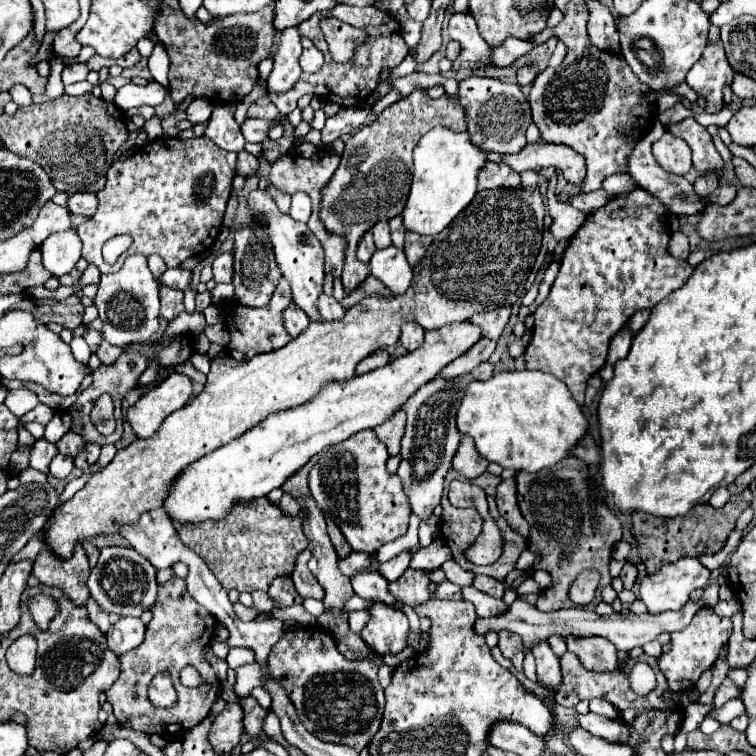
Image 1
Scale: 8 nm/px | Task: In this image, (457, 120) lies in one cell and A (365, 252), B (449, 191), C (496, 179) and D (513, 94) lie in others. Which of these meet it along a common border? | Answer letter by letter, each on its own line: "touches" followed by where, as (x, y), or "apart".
A: touches (356, 247)
B: touches (412, 158)
C: apart
D: touches (464, 114)

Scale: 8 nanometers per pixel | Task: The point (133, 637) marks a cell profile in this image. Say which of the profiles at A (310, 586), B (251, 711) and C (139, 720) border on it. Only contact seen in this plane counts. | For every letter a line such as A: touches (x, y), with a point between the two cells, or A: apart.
A: apart
B: apart
C: touches (138, 645)

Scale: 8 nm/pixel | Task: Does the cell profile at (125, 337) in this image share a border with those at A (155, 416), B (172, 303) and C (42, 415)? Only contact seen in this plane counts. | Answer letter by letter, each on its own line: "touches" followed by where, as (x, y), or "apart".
A: apart
B: touches (159, 301)
C: apart

